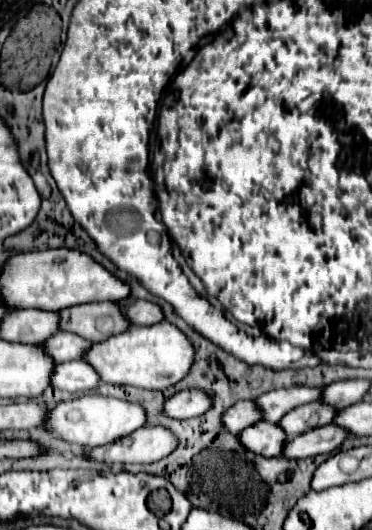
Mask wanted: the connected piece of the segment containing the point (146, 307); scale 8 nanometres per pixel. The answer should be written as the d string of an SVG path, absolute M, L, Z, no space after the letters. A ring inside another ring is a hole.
M126 299L128 301L128 315L132 317L132 325L156 325L164 321L162 307L142 299Z

